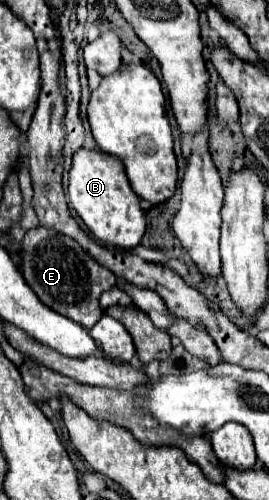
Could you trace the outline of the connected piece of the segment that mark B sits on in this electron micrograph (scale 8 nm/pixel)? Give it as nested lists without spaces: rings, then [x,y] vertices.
[[[76,151],[70,169],[68,195],[78,217],[100,243],[114,245],[126,251],[140,245],[146,231],[146,219],[140,207],[140,199],[128,183],[124,165],[116,157],[102,151]]]

